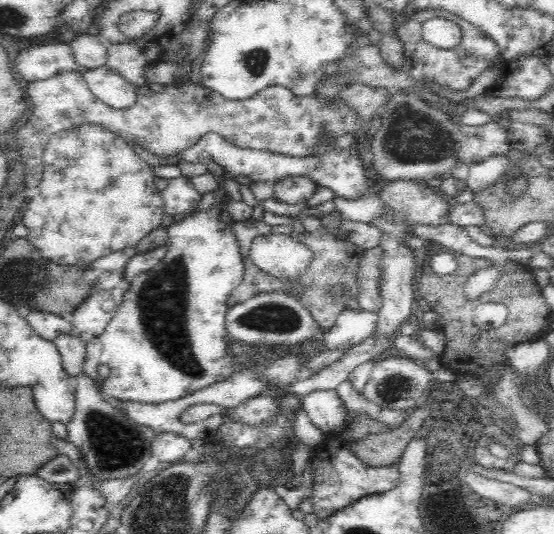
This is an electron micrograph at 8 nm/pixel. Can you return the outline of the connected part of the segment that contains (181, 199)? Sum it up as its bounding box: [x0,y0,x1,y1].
[161,175,202,215]

